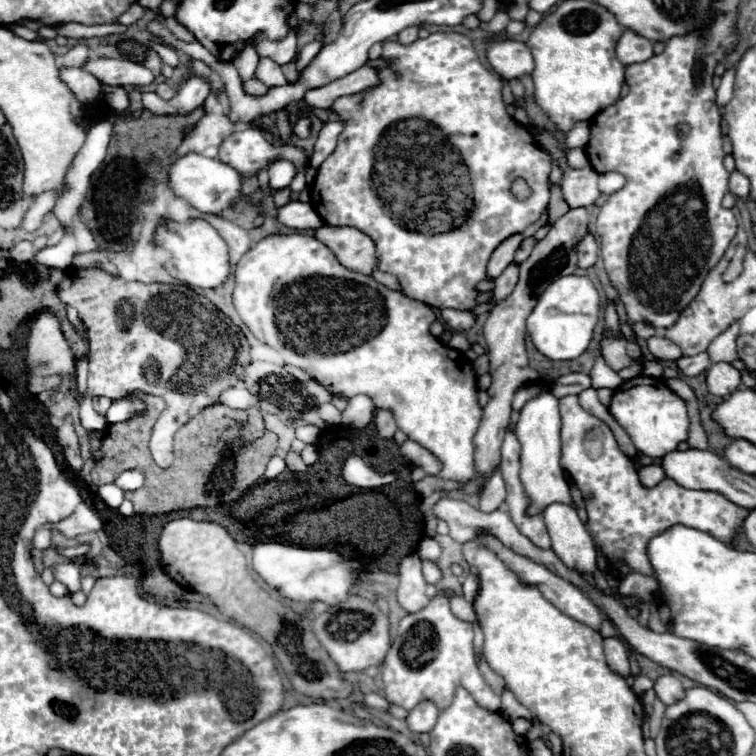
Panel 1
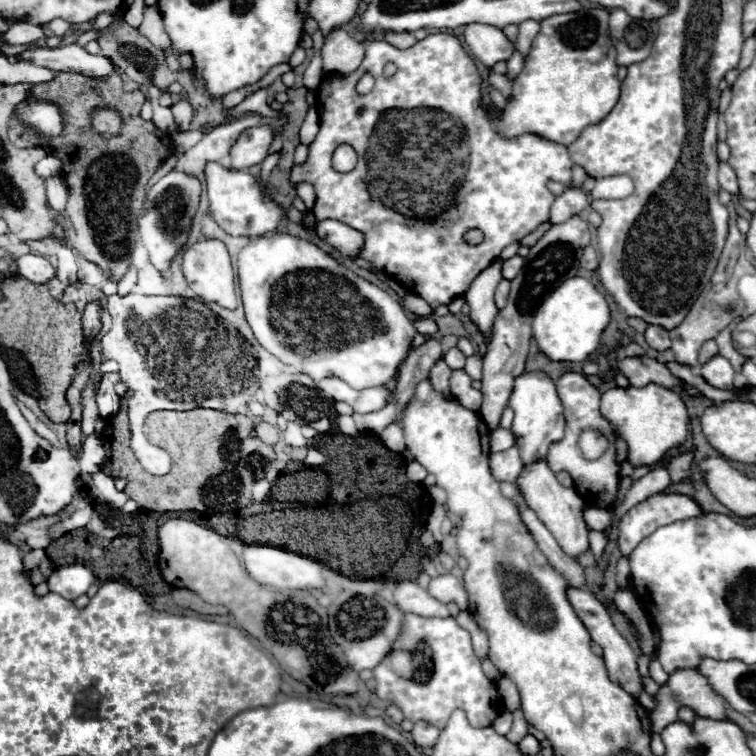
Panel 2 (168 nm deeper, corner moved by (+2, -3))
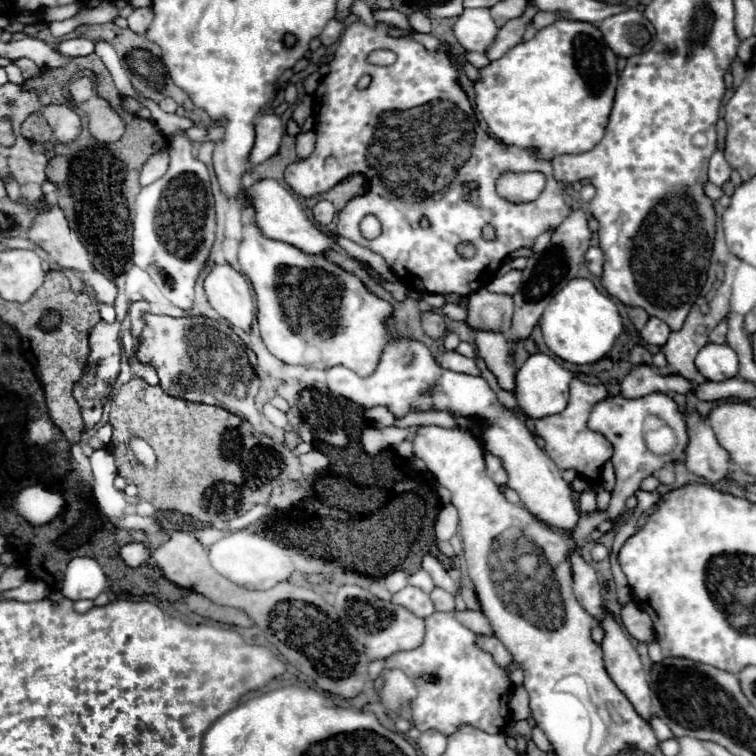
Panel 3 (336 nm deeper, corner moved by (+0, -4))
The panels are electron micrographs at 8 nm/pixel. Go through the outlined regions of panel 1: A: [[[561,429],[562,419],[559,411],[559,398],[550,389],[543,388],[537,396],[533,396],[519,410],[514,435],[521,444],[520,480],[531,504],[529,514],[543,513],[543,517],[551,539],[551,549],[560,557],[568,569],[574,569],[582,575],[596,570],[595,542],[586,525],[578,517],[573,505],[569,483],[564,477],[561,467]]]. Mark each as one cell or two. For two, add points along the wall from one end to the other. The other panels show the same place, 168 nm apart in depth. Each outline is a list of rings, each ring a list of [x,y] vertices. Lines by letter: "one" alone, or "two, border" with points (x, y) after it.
A: two, border (572, 505), (570, 503), (553, 502), (543, 512)

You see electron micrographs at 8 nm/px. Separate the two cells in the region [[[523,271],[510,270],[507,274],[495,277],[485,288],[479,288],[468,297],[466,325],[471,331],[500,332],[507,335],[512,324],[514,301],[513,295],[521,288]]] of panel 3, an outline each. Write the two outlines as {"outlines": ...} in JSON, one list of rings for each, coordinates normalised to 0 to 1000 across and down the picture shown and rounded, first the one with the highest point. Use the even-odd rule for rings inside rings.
{"outlines":[[[[675,357],[671,362],[655,366],[653,370],[648,372],[648,376],[644,376],[643,382],[655,389],[679,393],[685,386],[685,382],[689,381],[690,364],[692,358]]],[[[643,380],[634,381],[618,393],[618,435],[671,443],[679,421],[679,393],[647,386]]]]}

